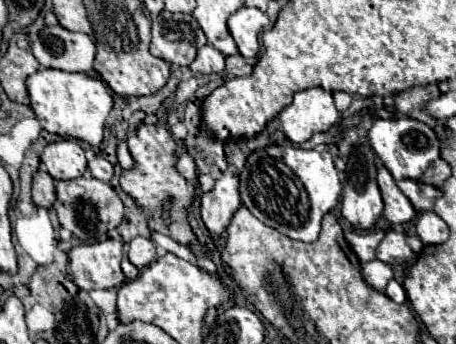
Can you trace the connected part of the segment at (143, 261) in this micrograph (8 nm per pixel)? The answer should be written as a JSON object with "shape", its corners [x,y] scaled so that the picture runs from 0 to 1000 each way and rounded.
{"shape":[[[300,686],[283,703],[283,733],[279,733],[283,756],[292,773],[300,779],[318,779],[327,762],[336,762],[344,750],[344,715],[331,692],[314,692]]]}

